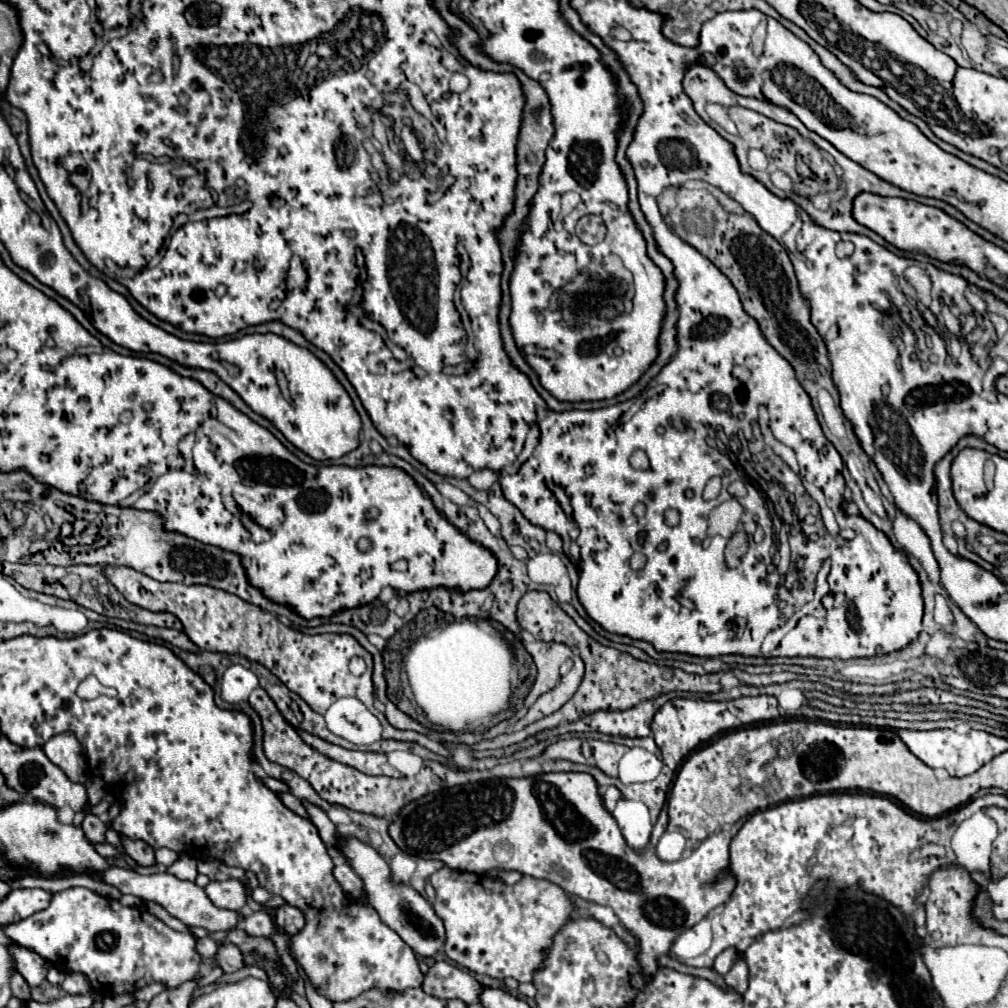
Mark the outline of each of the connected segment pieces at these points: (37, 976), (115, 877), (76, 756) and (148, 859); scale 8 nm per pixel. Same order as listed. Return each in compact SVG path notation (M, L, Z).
M12 946L10 952L16 962L16 972L20 972L24 976L24 980L28 982L30 988L38 988L46 980L48 962L42 956L38 956L36 952L20 948L20 946Z
M112 866L110 870L106 870L102 876L102 880L106 880L108 884L116 886L122 894L132 894L132 896L138 896L146 902L156 902L160 904L170 916L178 918L180 922L184 922L186 926L202 926L210 932L228 932L232 928L236 928L238 920L240 920L240 914L238 912L232 912L232 910L222 910L222 908L216 908L206 892L202 888L198 888L194 882L182 882L178 880L176 876L168 874L166 870L160 870L156 874L148 874L148 876L142 876L138 872L132 872L132 870L126 870L126 868L118 868L118 866Z
M58 734L42 750L72 782L86 782L86 758L74 734Z
M122 838L122 844L124 844L124 852L126 852L138 866L154 866L154 864L156 864L156 860L154 860L154 850L152 850L146 842Z

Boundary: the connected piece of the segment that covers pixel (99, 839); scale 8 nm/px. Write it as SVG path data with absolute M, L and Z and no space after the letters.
M88 814L82 822L82 830L92 844L106 844L106 824L98 816Z

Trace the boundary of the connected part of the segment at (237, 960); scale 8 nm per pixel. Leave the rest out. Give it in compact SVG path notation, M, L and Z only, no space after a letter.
M234 944L218 946L216 960L218 960L218 966L224 970L224 974L232 974L232 972L244 968L244 956Z

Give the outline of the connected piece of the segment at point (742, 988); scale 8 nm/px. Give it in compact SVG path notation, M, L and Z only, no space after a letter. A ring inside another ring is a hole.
M738 958L734 962L730 972L724 976L724 982L734 992L740 992L740 994L746 992L746 988L748 988L748 966L746 966L746 962L742 958Z

